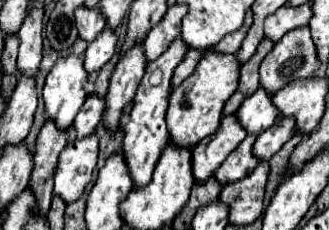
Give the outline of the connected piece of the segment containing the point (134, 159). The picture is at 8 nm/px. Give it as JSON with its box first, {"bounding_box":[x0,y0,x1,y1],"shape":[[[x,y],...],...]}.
{"bounding_box":[122,36,188,186],"shape":[[[178,36],[178,40],[174,40],[170,44],[170,48],[158,56],[158,60],[148,62],[146,66],[146,74],[138,86],[138,92],[134,94],[134,106],[130,112],[130,120],[124,128],[124,144],[122,144],[122,152],[126,156],[126,164],[130,168],[134,186],[136,184],[148,184],[154,166],[158,162],[158,156],[162,152],[162,148],[168,144],[168,128],[166,128],[166,108],[168,108],[168,98],[170,98],[170,86],[172,86],[172,76],[176,66],[182,62],[182,58],[188,52],[188,44],[182,40],[182,36]]]}

